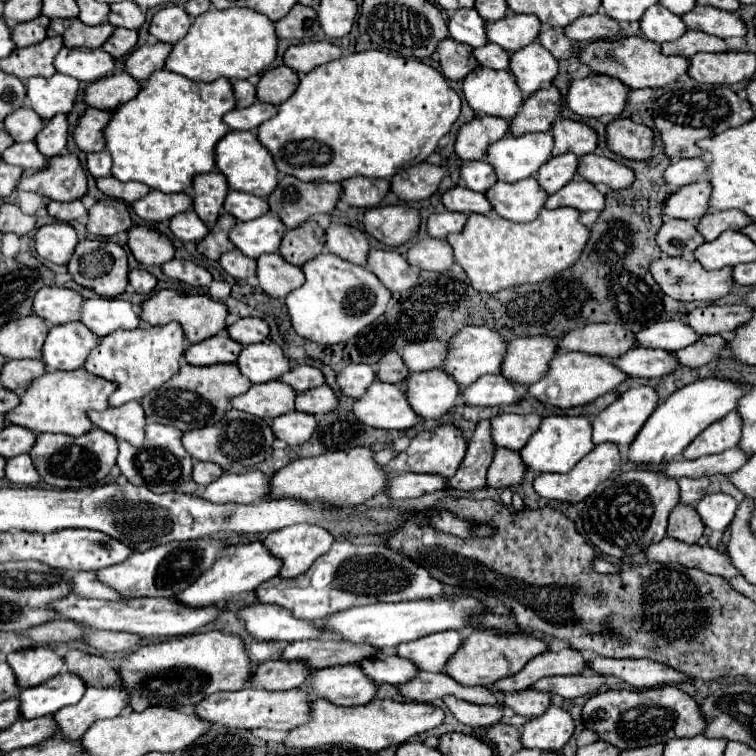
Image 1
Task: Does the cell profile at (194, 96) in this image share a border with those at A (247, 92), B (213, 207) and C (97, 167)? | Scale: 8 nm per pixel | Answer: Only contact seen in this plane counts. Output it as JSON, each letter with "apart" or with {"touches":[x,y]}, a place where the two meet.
{"A":{"touches":[234,93]},"B":{"touches":[197,175]},"C":{"touches":[112,159]}}

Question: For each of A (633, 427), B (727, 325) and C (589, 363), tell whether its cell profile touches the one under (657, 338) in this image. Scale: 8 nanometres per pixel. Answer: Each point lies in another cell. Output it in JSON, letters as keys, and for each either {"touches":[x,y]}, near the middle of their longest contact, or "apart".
{"A":"apart","B":{"touches":[692,327]},"C":"apart"}

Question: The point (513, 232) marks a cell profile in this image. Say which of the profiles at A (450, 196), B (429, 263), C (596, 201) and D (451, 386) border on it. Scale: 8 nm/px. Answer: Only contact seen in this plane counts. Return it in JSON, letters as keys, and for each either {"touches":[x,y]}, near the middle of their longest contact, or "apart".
{"A":{"touches":[480,213]},"B":{"touches":[452,249]},"C":{"touches":[563,206]},"D":"apart"}

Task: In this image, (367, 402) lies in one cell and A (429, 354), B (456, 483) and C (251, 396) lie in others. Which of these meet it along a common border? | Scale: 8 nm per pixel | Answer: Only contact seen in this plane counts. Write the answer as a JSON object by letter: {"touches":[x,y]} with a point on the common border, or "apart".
{"A":"apart","B":"apart","C":"apart"}

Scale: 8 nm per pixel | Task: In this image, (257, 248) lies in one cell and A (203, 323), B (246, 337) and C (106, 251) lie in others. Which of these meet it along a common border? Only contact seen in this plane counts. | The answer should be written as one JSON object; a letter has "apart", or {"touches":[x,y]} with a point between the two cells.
{"A":"apart","B":"apart","C":"apart"}

